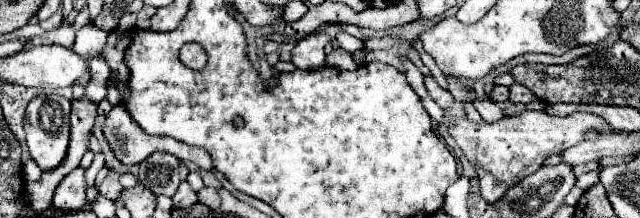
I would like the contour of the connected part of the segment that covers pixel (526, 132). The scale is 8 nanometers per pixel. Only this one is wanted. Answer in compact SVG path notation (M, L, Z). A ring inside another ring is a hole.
M521 111L519 115L507 115L507 119L499 119L493 123L479 121L473 123L465 117L453 117L449 123L449 135L457 141L469 163L477 171L481 195L485 201L499 199L509 187L519 183L519 179L537 171L547 157L557 155L573 143L583 141L587 129L595 129L597 133L607 133L611 127L603 123L603 119L595 119L595 115L569 115L569 117L553 117L545 111Z

